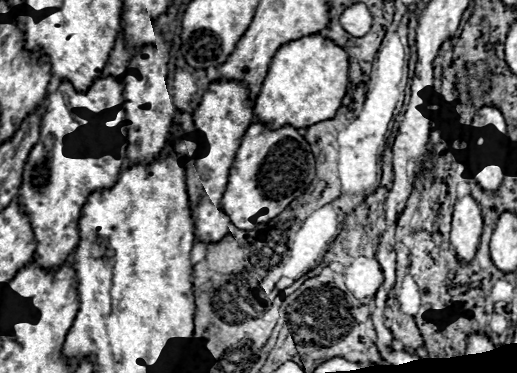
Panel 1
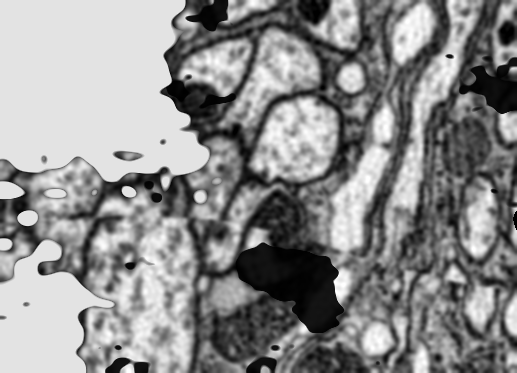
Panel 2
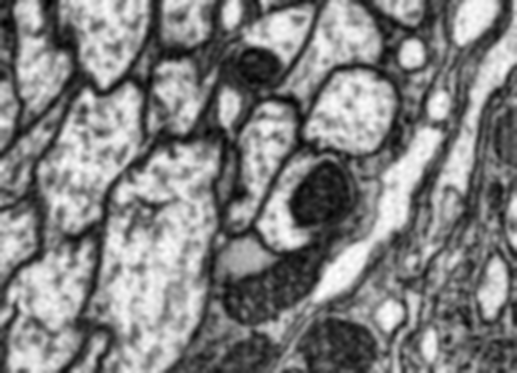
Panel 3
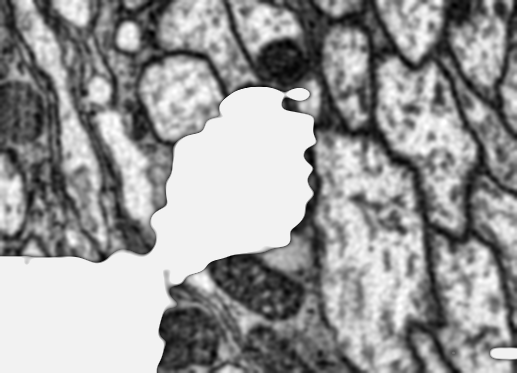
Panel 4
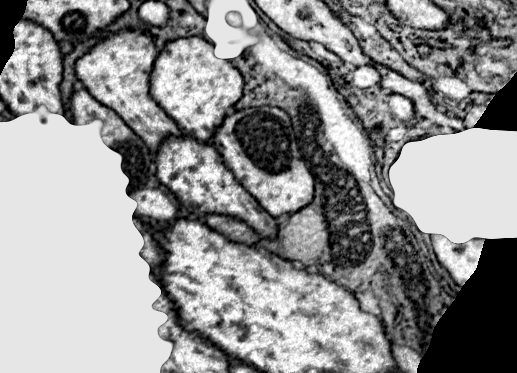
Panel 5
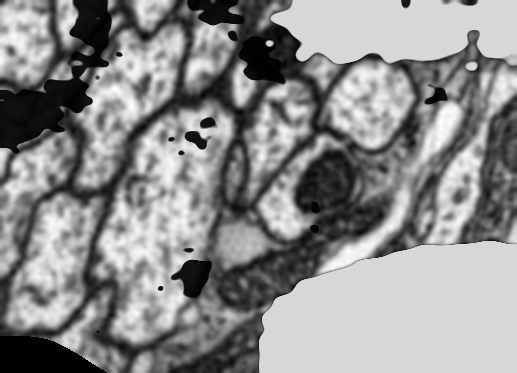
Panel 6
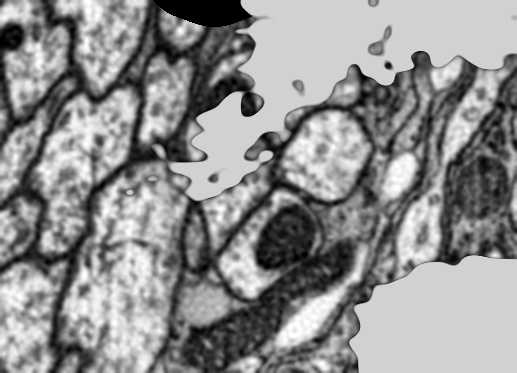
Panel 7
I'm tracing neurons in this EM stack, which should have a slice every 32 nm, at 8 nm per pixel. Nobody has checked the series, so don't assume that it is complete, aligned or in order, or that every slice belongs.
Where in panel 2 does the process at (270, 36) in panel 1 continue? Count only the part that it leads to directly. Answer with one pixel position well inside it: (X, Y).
(286, 64)

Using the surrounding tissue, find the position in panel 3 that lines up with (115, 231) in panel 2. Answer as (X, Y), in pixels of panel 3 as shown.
(136, 185)

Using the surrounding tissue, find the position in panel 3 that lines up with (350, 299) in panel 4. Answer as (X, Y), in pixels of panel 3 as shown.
(176, 300)

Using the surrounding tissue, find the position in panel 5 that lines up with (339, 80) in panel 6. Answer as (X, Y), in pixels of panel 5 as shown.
(166, 106)

